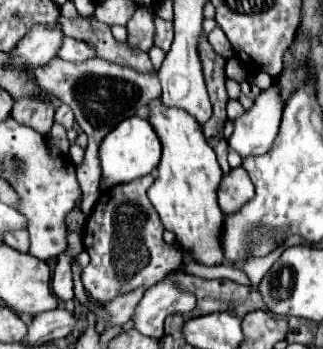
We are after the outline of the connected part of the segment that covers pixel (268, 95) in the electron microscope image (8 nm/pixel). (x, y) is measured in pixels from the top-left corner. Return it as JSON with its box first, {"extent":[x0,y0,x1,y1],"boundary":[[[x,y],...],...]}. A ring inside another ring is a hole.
{"extent":[230,71,284,157],"boundary":[[[280,71],[272,85],[254,99],[254,107],[248,109],[244,115],[234,119],[234,133],[230,137],[230,147],[236,149],[242,157],[248,155],[262,155],[266,153],[280,129],[282,121],[282,109],[284,101],[280,97],[280,77],[284,71]]]}

